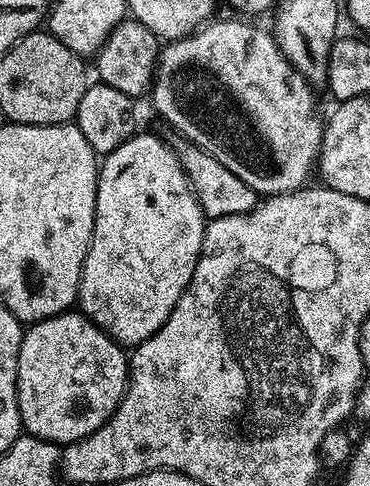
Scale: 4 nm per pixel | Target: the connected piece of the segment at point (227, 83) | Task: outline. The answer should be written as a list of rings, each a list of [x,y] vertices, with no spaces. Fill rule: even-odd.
[[[221,18],[218,22],[213,21],[206,21],[180,40],[170,41],[166,45],[169,47],[157,54],[155,73],[151,78],[154,108],[181,133],[184,141],[216,156],[223,168],[231,168],[231,172],[235,172],[235,176],[256,190],[258,195],[300,191],[306,185],[304,182],[308,180],[313,165],[316,162],[318,165],[322,157],[327,131],[326,123],[321,123],[321,114],[317,111],[317,98],[313,95],[310,79],[291,64],[268,29],[260,30],[249,20],[228,22]],[[227,102],[233,102],[237,114],[253,114],[253,118],[237,118],[237,122],[229,122],[222,117],[217,122],[205,122],[205,114],[212,110],[225,111]],[[249,134],[253,134],[253,142],[249,142],[249,154],[245,154],[245,150],[237,150],[237,146],[245,146]]]

